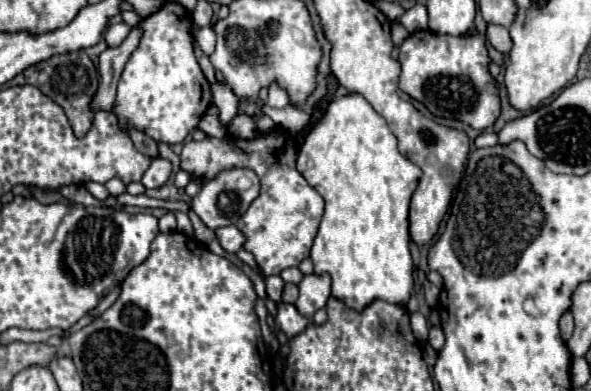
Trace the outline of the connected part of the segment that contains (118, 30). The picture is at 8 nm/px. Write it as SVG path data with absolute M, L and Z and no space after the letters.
M120 22L120 24L110 24L110 26L106 28L104 40L106 40L106 44L108 44L110 48L116 48L118 44L124 42L124 38L128 36L128 32L130 32L130 26L126 26L124 22Z

